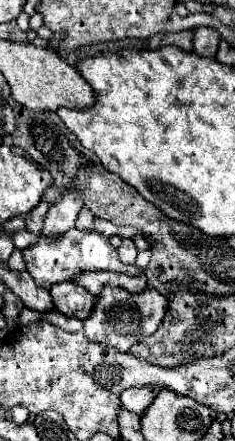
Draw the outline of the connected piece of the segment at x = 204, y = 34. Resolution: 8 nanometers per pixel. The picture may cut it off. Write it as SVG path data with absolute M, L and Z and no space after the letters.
M199 27L193 31L193 53L201 57L215 57L219 45L219 33L209 27Z

